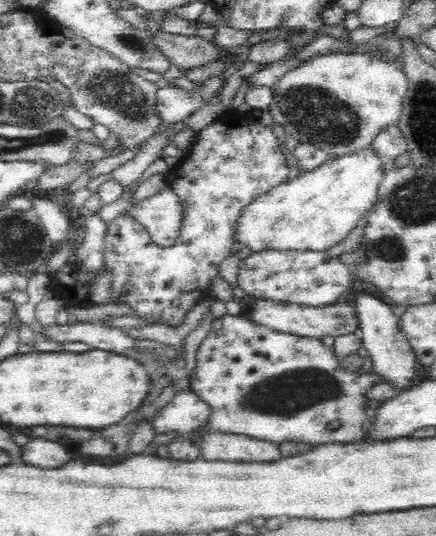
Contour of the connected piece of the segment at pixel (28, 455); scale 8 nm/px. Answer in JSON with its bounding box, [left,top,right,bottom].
[21,438,71,469]

